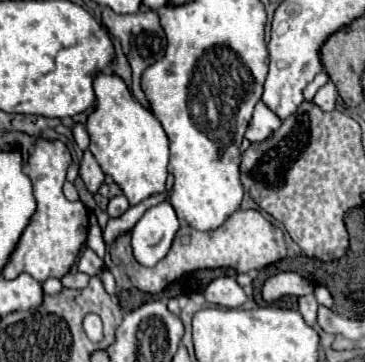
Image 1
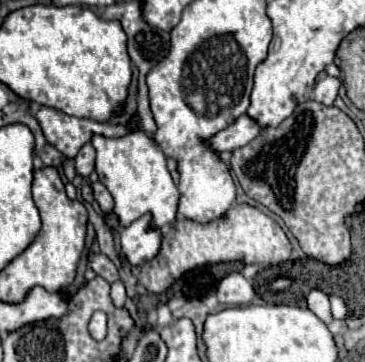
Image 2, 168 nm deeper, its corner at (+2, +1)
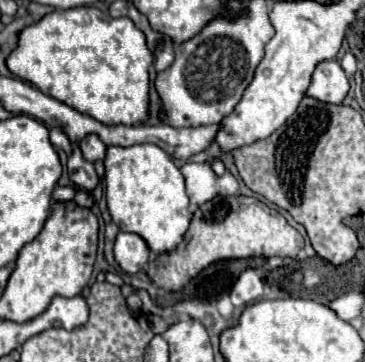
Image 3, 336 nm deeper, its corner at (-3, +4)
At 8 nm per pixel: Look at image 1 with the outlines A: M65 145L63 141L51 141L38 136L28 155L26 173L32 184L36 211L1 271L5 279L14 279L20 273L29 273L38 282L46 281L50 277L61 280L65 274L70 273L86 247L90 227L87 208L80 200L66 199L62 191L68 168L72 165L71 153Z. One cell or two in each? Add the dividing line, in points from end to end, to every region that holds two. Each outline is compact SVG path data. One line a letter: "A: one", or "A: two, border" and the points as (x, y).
A: one

